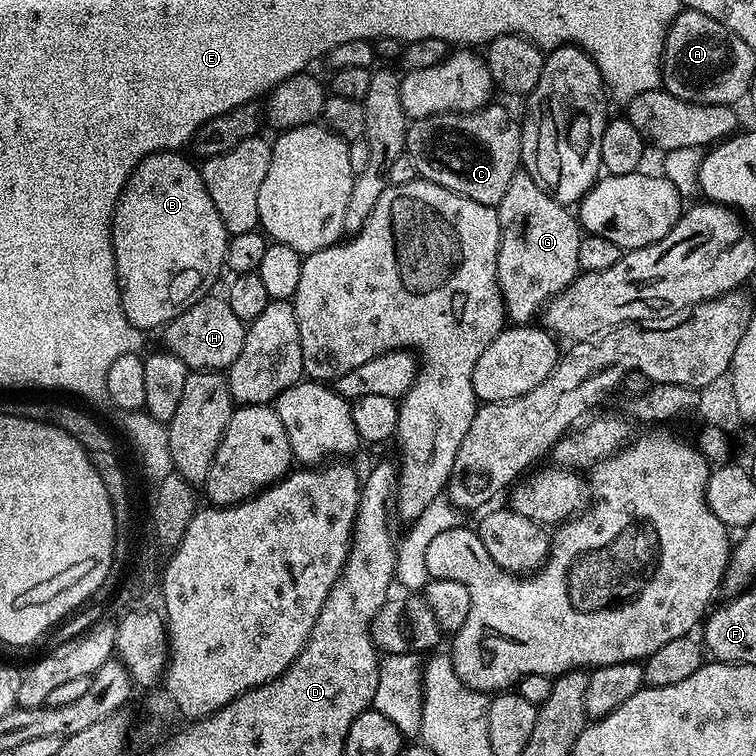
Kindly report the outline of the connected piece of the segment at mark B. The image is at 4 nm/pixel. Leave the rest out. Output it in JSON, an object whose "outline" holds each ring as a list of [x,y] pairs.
{"outline":[[[169,150],[166,152],[156,152],[152,156],[146,156],[143,160],[140,161],[139,164],[136,165],[132,170],[131,176],[129,176],[128,181],[126,182],[126,186],[120,191],[120,197],[116,199],[116,206],[112,209],[112,253],[114,254],[114,258],[116,259],[116,283],[120,286],[120,305],[122,306],[122,310],[124,311],[124,317],[128,320],[128,323],[132,325],[133,329],[141,330],[140,328],[156,328],[159,329],[161,326],[168,325],[175,316],[178,314],[182,314],[186,311],[190,306],[194,306],[198,301],[205,299],[209,295],[208,287],[211,286],[212,283],[216,280],[216,275],[219,274],[220,268],[222,272],[222,265],[225,263],[226,254],[222,249],[222,240],[220,244],[220,232],[223,233],[225,231],[224,223],[222,222],[222,218],[218,214],[218,210],[214,210],[214,202],[210,202],[210,194],[206,190],[206,186],[204,185],[204,177],[202,175],[201,169],[199,167],[196,168],[191,164],[190,161],[187,160],[186,157],[180,156],[179,151]]]}

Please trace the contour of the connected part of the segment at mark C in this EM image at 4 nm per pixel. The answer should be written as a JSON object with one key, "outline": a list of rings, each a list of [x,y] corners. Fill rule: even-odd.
{"outline":[[[491,108],[453,115],[445,124],[436,124],[440,122],[432,118],[413,123],[407,134],[406,155],[414,162],[417,177],[474,202],[500,205],[510,178],[522,168],[520,129],[502,109]]]}

